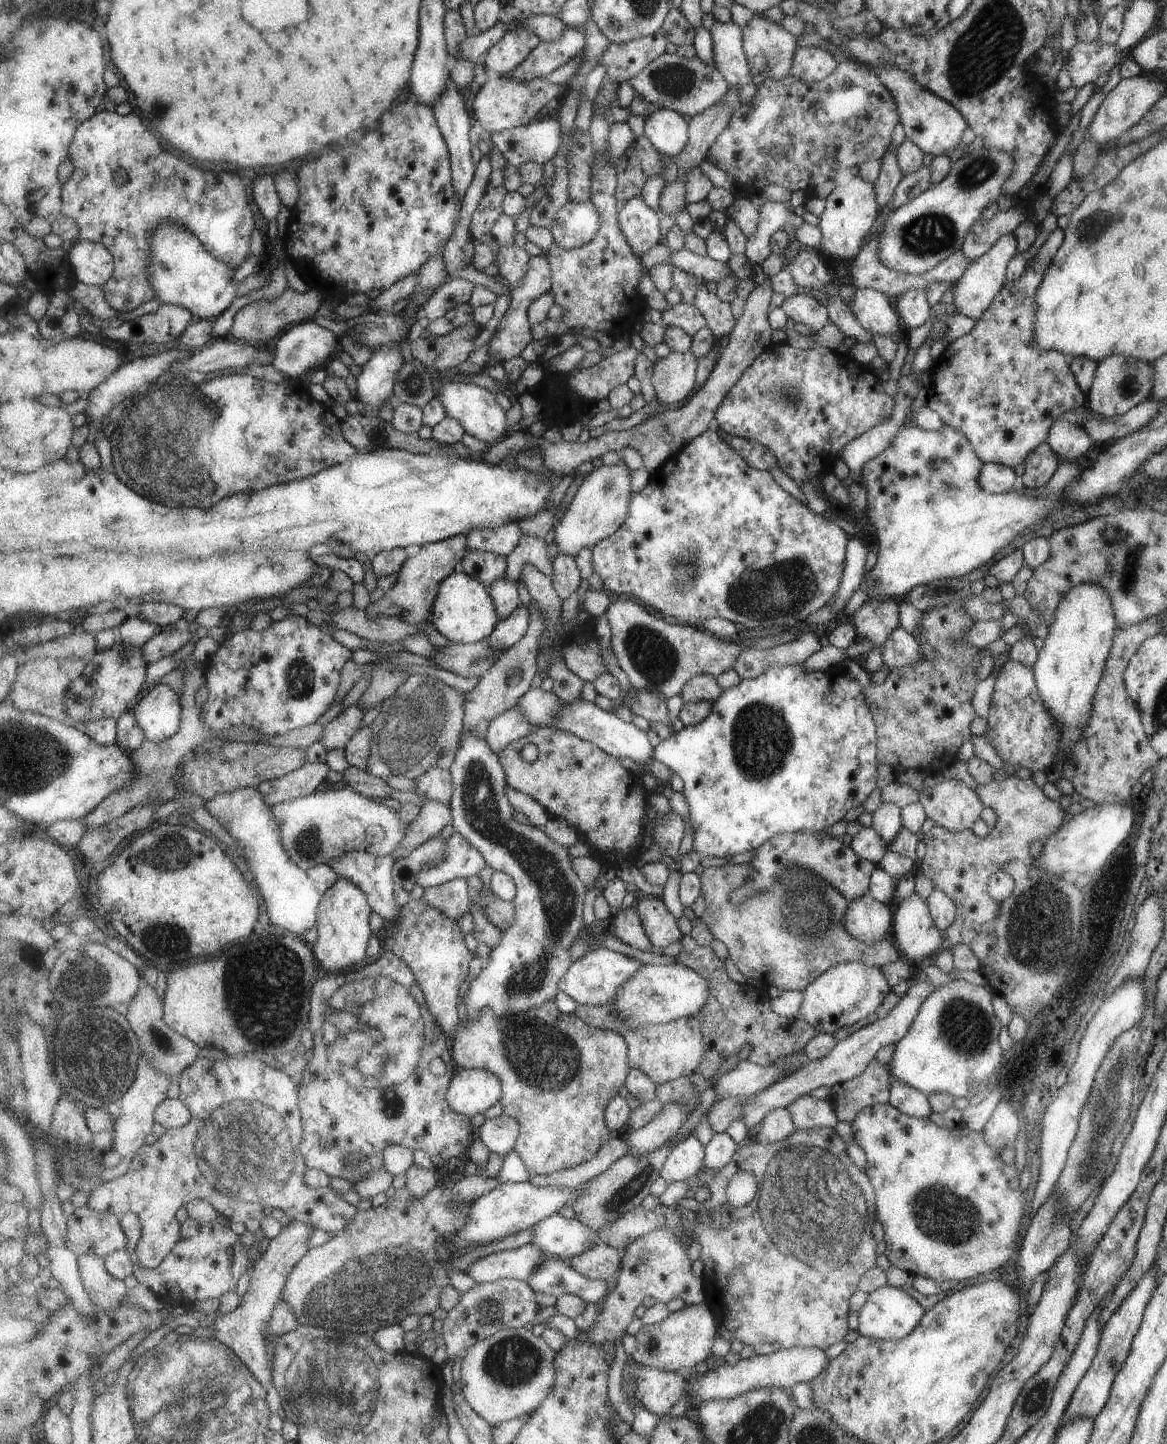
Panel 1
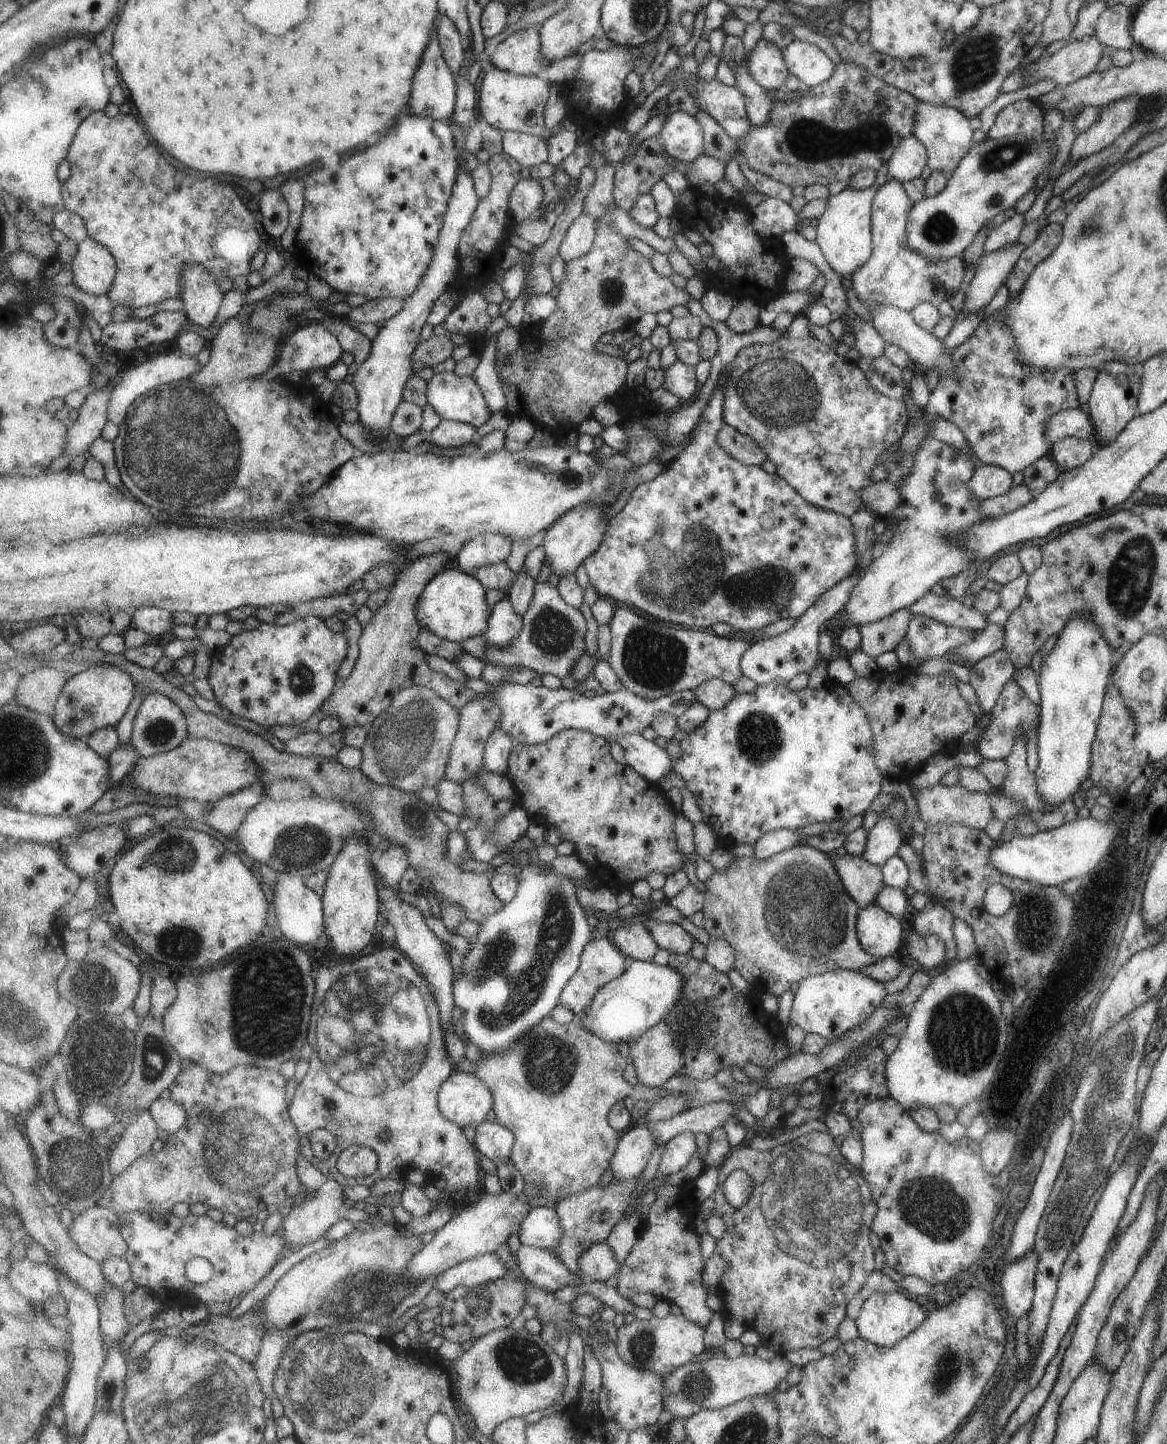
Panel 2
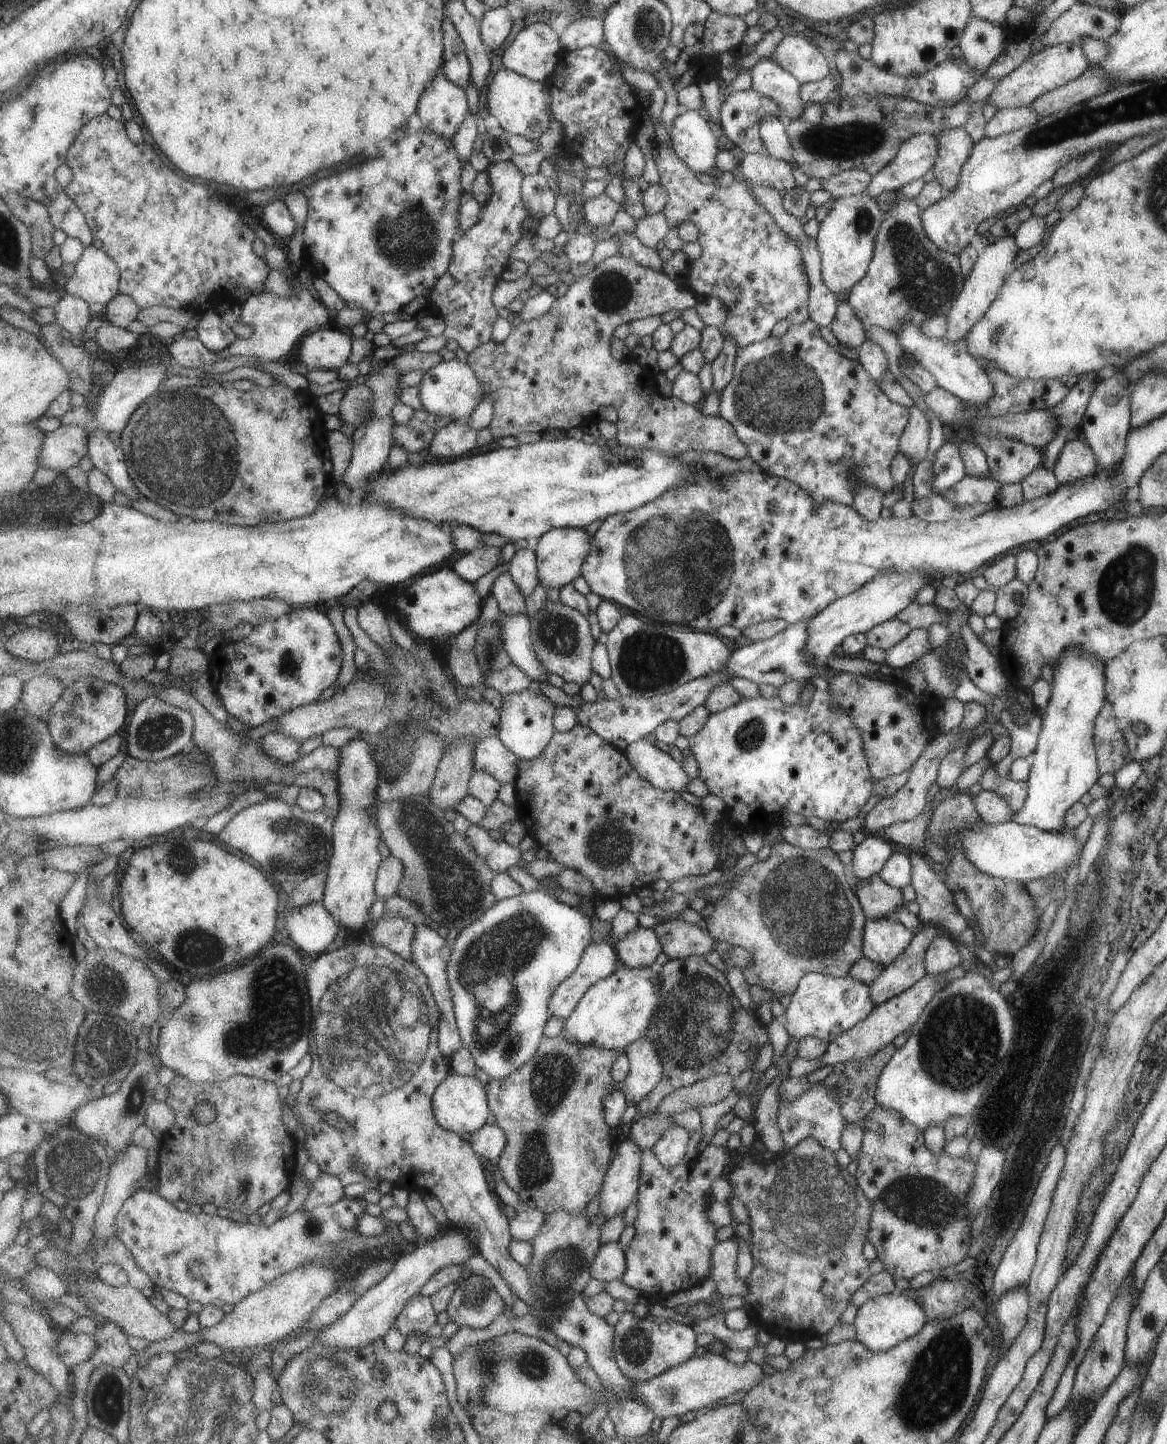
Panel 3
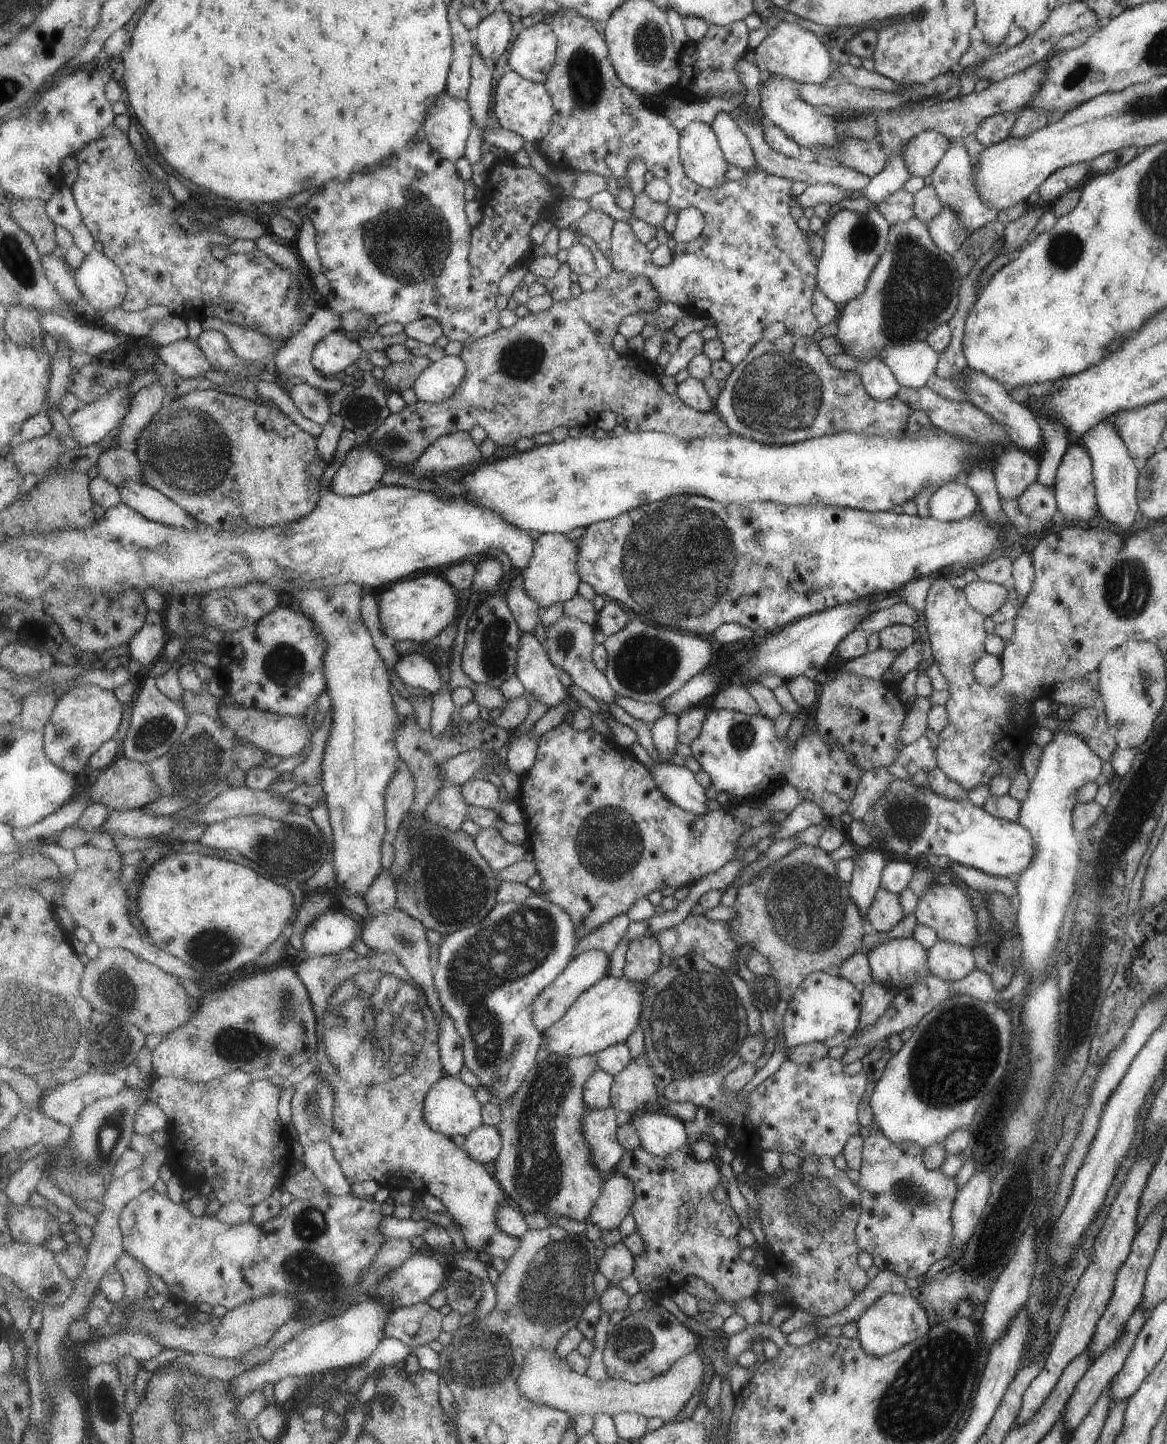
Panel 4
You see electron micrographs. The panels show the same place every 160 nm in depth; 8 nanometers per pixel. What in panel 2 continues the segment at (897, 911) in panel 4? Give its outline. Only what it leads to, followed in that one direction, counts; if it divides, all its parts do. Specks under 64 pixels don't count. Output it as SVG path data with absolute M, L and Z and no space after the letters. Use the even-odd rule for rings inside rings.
M830 855L838 877L843 886L859 908L865 908L874 902L875 895L884 885L882 882L882 869L861 855Z

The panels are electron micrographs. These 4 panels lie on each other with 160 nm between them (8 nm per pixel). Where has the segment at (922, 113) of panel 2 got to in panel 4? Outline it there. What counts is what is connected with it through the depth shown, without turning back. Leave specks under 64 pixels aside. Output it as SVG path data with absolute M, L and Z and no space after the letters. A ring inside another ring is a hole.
M951 143L946 152L943 153L941 160L935 165L931 178L931 186L934 188L939 200L944 207L954 210L954 213L958 216L958 221L968 230L968 234L983 226L986 222L996 220L997 211L984 205L976 192L974 168L971 168L969 156L967 156L963 146Z

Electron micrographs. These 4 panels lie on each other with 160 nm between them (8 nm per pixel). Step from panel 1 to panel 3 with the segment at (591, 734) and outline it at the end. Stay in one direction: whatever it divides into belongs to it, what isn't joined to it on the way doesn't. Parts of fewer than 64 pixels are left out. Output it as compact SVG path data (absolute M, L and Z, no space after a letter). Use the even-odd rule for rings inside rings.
M647 740L628 743L625 749L631 765L653 786L669 791L687 792L691 777L685 774L680 762Z

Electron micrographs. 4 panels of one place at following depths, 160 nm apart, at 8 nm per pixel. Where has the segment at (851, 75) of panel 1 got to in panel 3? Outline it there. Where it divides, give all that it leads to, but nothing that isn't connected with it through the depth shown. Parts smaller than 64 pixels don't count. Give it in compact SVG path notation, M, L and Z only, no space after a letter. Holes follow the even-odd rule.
M865 94L823 104L809 103L799 118L785 125L785 134L791 142L791 162L808 178L823 180L848 169L863 170L873 177L895 158L899 146L907 138L918 133L937 136L943 130L963 127L970 104L968 97L952 106L933 107L883 94Z

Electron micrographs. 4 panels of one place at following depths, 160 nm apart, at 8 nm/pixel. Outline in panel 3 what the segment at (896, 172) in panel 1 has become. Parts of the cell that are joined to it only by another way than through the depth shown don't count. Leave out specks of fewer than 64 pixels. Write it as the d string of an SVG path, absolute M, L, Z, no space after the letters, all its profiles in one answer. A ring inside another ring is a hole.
M899 191L895 194L895 204L883 214L882 218L882 225L875 238L874 256L871 258L866 276L844 296L851 312L861 322L861 330L865 332L871 326L876 326L892 333L901 324L923 324L934 316L945 317L953 302L957 300L963 282L957 256L938 250L938 247L927 238L922 226L922 211L913 199L903 196Z

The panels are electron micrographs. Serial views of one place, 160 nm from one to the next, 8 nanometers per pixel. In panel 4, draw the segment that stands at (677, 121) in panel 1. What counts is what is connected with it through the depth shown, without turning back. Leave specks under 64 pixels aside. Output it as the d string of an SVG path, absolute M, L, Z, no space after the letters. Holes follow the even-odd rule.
M693 121L680 131L682 161L686 173L701 186L719 186L725 181L729 162L715 129L709 123Z

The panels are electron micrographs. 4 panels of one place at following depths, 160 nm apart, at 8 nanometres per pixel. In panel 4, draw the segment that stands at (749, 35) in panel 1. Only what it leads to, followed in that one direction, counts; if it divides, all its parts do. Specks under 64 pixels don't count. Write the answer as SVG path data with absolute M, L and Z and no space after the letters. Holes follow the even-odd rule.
M768 75L768 77L762 81L760 102L762 112L765 114L766 120L769 123L779 126L779 128L783 130L785 134L790 135L790 137L794 139L799 146L807 148L810 148L810 146L813 145L833 146L836 141L836 132L834 131L834 128L837 124L837 118L824 116L817 112L814 106L811 106L809 103L805 102L803 98L800 97L800 92L798 90L799 86L800 83L798 83L795 79L790 79L784 77L783 75Z

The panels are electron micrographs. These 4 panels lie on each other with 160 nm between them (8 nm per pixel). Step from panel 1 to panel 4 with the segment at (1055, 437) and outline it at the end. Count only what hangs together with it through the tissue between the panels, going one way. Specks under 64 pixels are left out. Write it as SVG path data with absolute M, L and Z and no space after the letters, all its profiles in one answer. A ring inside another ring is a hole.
M1073 444L1066 448L1056 468L1053 487L1055 488L1056 508L1071 524L1083 522L1087 524L1095 514L1097 500L1094 491L1092 460L1085 447Z

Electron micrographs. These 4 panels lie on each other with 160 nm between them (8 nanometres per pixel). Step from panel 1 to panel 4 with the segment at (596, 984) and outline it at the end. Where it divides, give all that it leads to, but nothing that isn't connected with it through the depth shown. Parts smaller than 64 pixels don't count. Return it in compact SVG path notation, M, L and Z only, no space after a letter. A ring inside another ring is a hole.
M589 949L573 958L570 965L556 979L553 985L549 985L534 1004L534 1021L536 1027L544 1032L550 1029L561 1018L565 1017L567 1011L573 1006L596 982L599 982L609 972L609 957L607 952L601 949Z

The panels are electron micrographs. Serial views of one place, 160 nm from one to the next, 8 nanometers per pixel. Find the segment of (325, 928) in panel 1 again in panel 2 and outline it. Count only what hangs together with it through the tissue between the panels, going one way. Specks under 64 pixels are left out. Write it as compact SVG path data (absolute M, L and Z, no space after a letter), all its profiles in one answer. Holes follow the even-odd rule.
M354 837L346 842L338 860L328 868L330 875L322 896L326 915L325 933L330 938L329 946L341 956L357 954L367 944L374 944L373 932L382 913L382 902L376 885L377 874L369 859L370 853L366 841Z

